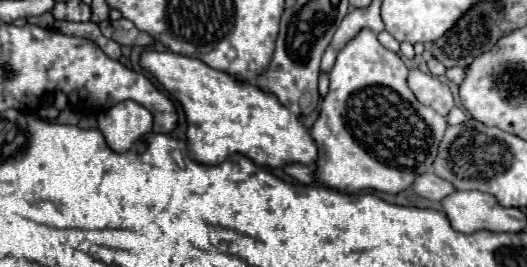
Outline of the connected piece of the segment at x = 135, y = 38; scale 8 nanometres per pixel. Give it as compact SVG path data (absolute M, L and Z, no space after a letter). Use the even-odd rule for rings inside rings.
M120 18L116 22L106 20L106 22L100 22L98 26L100 26L100 30L102 30L102 34L106 38L110 38L110 40L114 40L118 44L124 44L124 46L142 46L142 48L146 48L146 46L150 46L154 42L146 32L140 32L126 18Z

